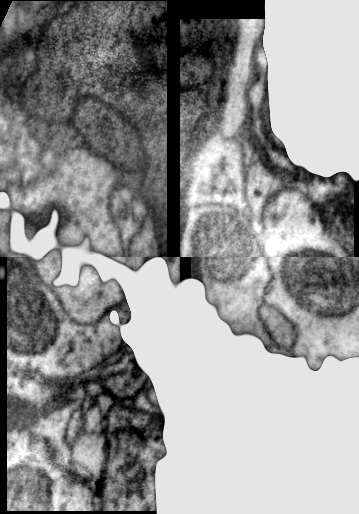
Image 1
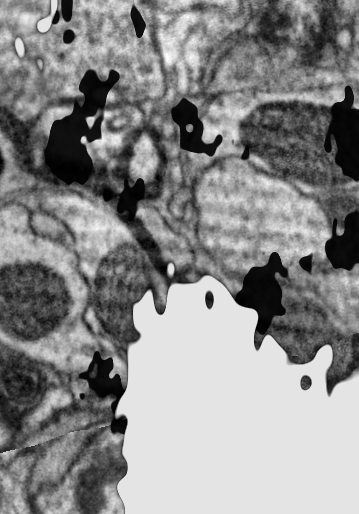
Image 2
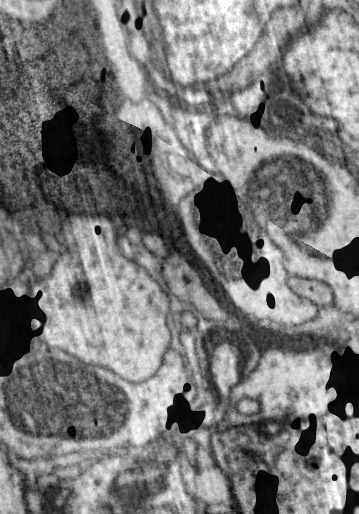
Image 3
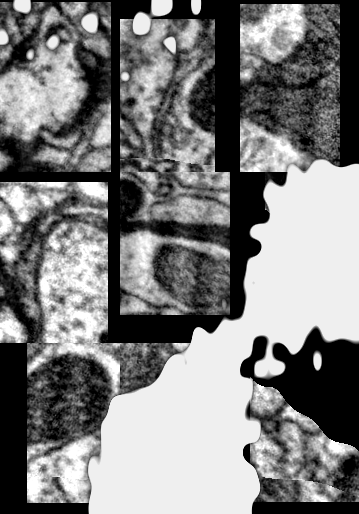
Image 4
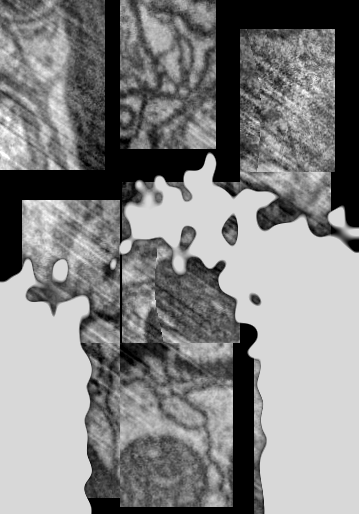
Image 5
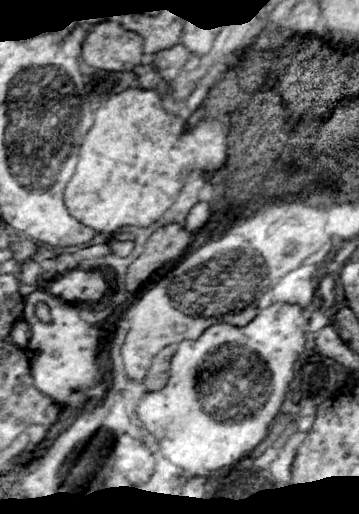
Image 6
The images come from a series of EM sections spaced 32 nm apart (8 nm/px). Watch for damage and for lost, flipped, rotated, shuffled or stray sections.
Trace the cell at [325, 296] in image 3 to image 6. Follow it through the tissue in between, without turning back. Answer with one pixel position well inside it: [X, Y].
[156, 377]

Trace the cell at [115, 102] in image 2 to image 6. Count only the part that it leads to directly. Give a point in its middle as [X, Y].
[21, 331]

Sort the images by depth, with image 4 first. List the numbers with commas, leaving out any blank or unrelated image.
4, 5, 1, 3, 6, 2

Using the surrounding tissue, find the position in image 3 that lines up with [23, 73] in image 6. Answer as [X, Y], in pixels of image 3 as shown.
[10, 418]

